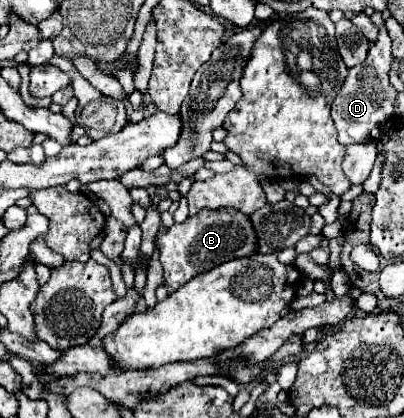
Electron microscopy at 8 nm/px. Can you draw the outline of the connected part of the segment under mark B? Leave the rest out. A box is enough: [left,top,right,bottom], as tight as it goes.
[157,208,257,290]

